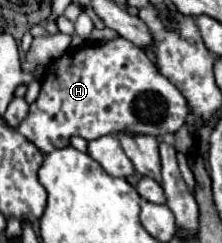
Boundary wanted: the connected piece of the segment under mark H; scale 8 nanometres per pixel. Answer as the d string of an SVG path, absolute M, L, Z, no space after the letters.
M115 37L99 45L85 43L81 49L67 49L65 53L61 53L45 69L41 93L37 101L29 105L29 113L21 121L17 131L31 143L35 143L43 155L47 155L53 149L67 147L73 135L79 135L85 141L93 141L103 135L117 135L121 131L129 135L163 137L167 133L175 133L187 121L187 117L187 101L183 101L183 95L179 93L179 89L175 89L175 85L171 85L171 81L155 73L155 65L151 65L151 59L145 55L145 51L123 37Z

